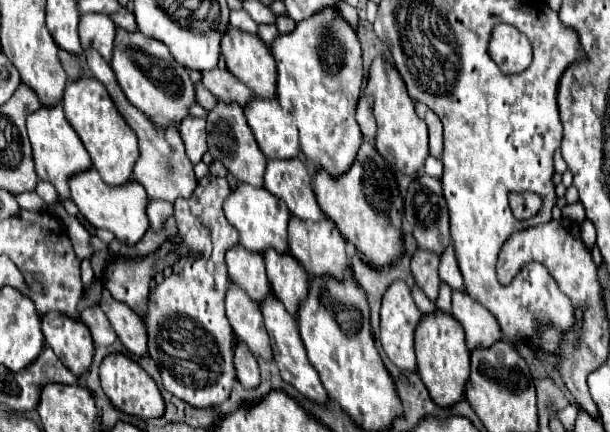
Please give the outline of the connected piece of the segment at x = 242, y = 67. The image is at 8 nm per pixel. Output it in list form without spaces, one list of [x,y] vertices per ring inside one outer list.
[[[226,28],[220,42],[228,70],[246,84],[258,98],[276,96],[276,70],[268,46],[256,36],[238,28]]]

